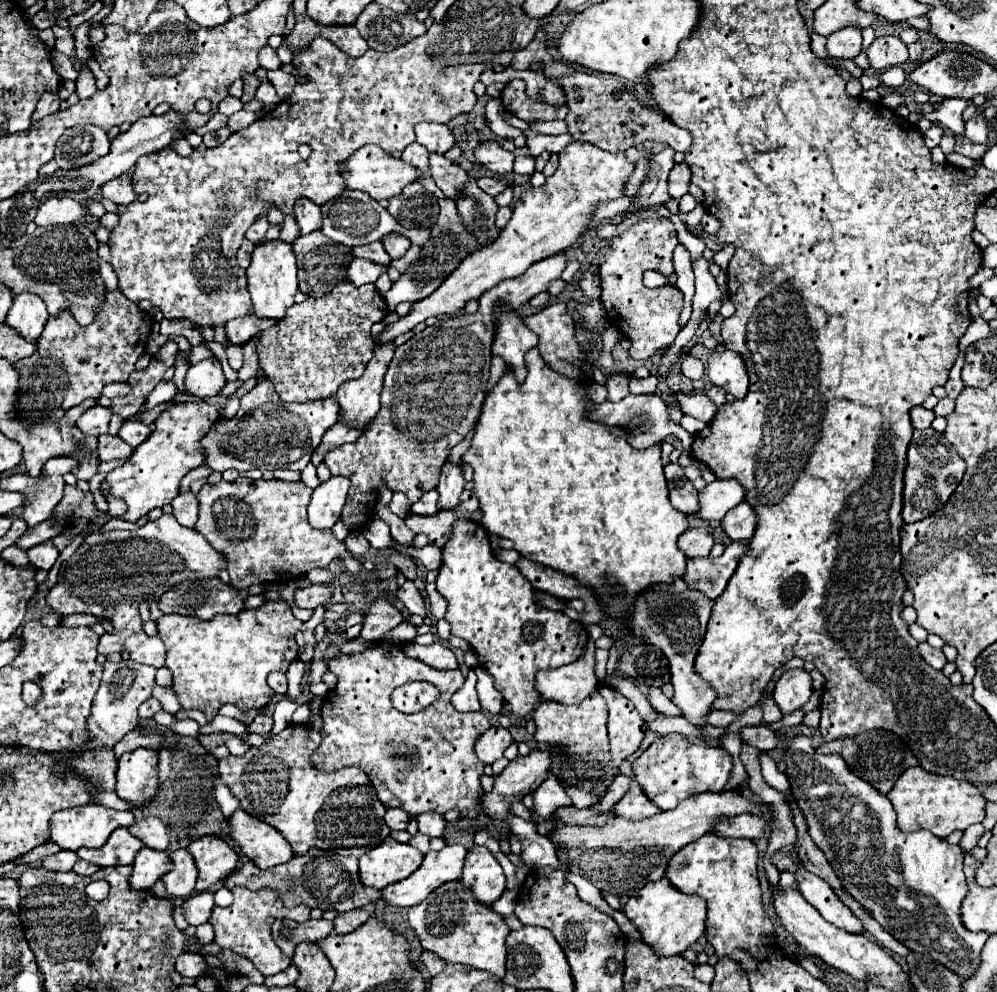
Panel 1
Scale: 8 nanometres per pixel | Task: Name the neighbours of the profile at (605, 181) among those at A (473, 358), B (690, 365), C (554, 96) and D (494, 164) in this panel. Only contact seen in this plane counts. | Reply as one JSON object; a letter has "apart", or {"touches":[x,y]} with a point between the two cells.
{"A":{"touches":[520,274]},"B":"apart","C":"apart","D":"apart"}

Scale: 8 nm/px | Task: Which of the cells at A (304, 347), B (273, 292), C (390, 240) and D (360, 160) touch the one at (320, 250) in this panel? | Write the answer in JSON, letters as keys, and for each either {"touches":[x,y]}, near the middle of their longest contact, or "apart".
{"A":{"touches":[327,293]},"B":{"touches":[296,266]},"C":"apart","D":"apart"}

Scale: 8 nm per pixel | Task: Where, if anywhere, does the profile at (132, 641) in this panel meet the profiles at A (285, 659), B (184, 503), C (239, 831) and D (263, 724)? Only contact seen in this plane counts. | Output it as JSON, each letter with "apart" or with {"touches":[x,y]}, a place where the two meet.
{"A":{"touches":[165,648]},"B":{"touches":[180,522]},"C":"apart","D":"apart"}

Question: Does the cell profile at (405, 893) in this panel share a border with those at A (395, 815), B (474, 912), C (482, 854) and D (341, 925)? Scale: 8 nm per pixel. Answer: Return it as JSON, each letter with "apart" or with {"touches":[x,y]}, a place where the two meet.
{"A":"apart","B":{"touches":[431,892]},"C":{"touches":[464,863]},"D":"apart"}

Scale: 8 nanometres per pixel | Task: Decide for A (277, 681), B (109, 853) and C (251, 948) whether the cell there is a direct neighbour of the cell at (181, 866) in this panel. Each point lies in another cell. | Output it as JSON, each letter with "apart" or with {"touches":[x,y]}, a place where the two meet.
{"A":"apart","B":"apart","C":"apart"}

